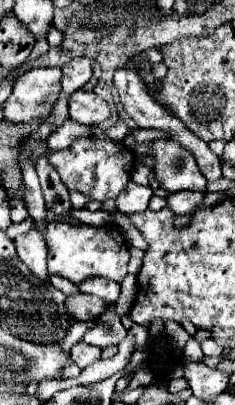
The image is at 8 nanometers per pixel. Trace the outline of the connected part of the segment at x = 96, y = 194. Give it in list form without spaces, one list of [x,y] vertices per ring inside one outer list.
[[[94,128],[92,136],[76,140],[72,146],[68,146],[66,150],[60,150],[60,152],[50,152],[45,141],[30,142],[25,139],[20,146],[23,147],[19,158],[20,169],[27,156],[30,156],[35,166],[36,160],[47,154],[50,164],[56,168],[56,172],[60,174],[60,178],[68,186],[68,190],[78,190],[78,192],[86,194],[90,200],[98,200],[98,202],[116,198],[126,188],[126,184],[130,180],[130,172],[134,168],[132,152],[122,142],[108,140],[100,128]]]

